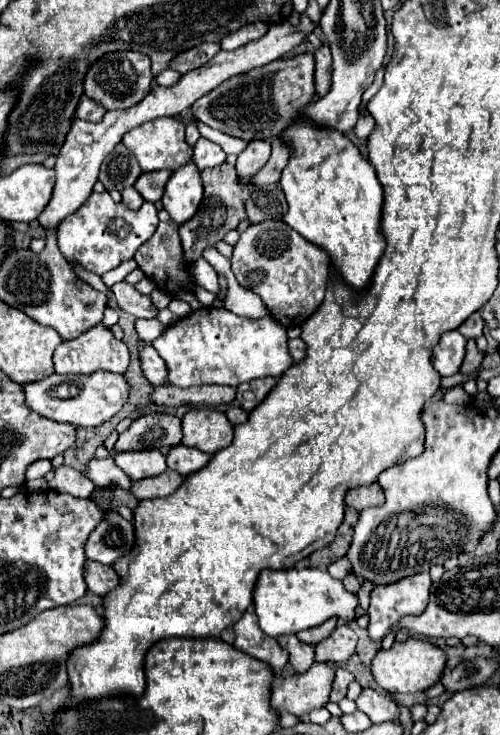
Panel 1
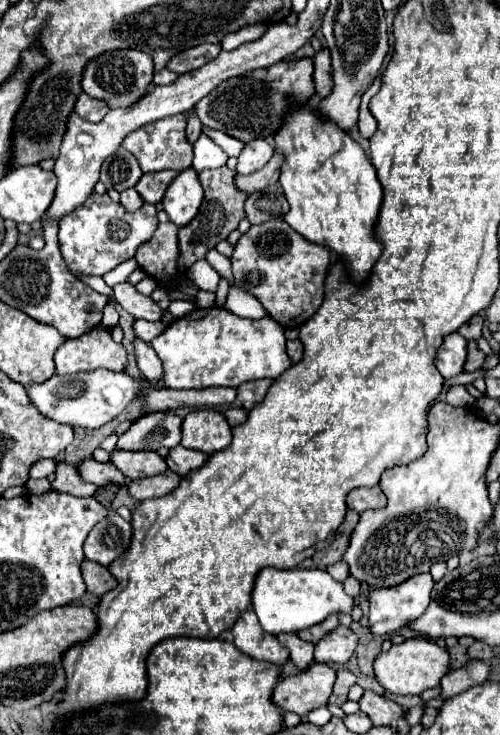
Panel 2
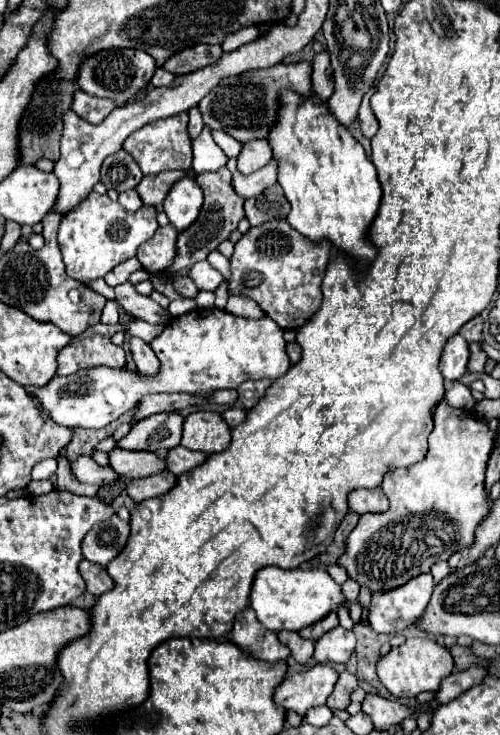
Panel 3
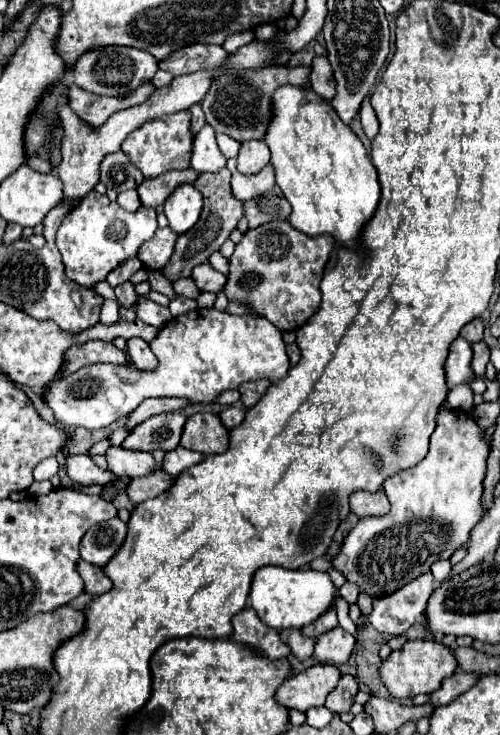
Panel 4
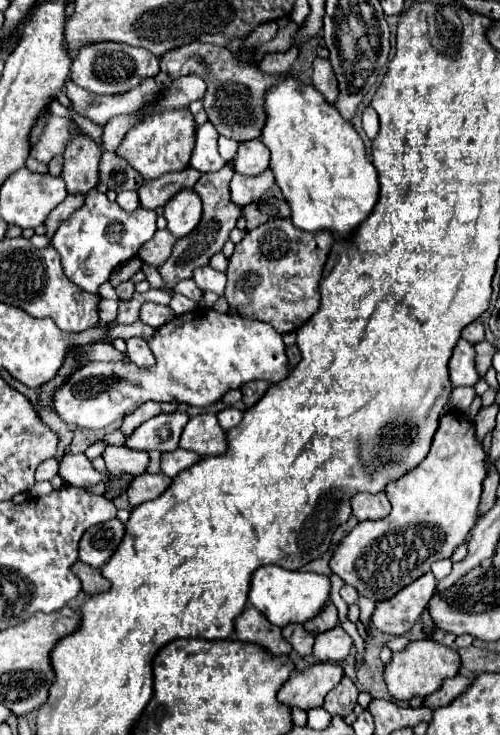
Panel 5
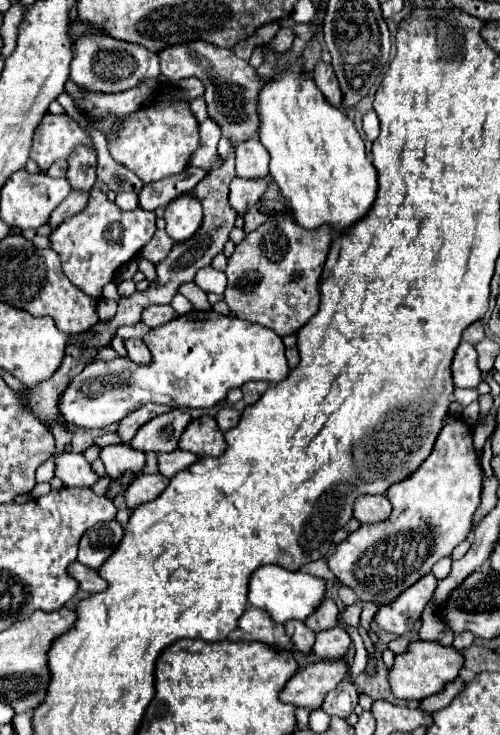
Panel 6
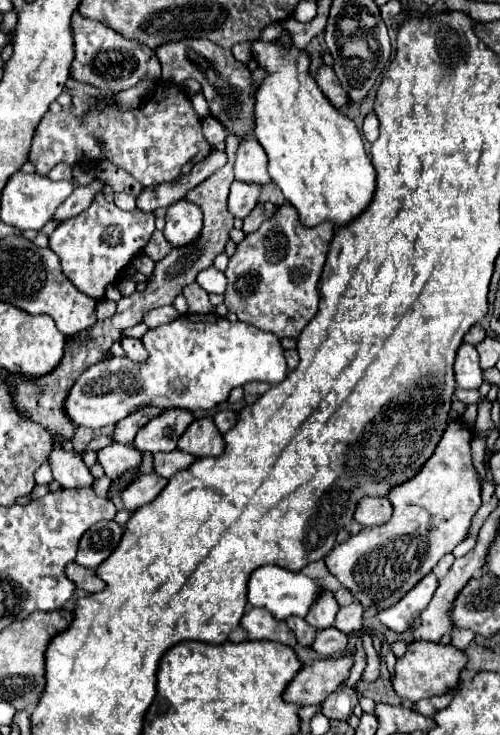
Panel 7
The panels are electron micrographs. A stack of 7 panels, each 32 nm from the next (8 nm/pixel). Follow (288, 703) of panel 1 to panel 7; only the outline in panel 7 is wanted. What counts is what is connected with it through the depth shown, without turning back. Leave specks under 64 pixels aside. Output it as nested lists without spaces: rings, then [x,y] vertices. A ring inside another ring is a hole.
[[[344,654],[338,658],[320,658],[304,666],[294,676],[294,680],[286,686],[282,698],[298,706],[322,704],[328,694],[332,694],[340,684],[344,684],[352,664],[352,654]]]

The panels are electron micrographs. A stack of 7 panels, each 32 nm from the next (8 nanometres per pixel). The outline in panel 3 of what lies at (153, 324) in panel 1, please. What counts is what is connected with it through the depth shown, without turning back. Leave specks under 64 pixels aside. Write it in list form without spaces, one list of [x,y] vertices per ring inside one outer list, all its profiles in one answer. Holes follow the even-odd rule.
[[[132,320],[132,322],[128,324],[128,332],[130,332],[132,336],[142,338],[144,342],[150,342],[150,340],[156,338],[162,330],[164,330],[164,324],[154,326],[154,324],[146,324],[146,322],[142,322],[142,320]]]

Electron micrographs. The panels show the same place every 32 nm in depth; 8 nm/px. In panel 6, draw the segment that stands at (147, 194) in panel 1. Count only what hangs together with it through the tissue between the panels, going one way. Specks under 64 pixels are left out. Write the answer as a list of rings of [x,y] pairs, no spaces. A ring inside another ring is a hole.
[[[188,168],[176,176],[168,176],[164,180],[156,180],[152,184],[144,184],[142,188],[142,206],[144,210],[156,210],[158,206],[168,206],[174,198],[178,198],[180,194],[190,192],[200,180],[202,176],[208,174],[202,168]]]

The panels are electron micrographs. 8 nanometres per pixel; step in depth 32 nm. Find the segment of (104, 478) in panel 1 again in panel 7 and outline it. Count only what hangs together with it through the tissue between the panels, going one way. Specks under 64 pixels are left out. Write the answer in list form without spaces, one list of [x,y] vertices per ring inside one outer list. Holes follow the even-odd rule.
[[[54,448],[52,456],[48,458],[52,464],[54,478],[62,484],[62,488],[82,488],[92,486],[94,476],[90,474],[88,466],[82,460],[82,454],[76,452],[64,452],[62,448]]]

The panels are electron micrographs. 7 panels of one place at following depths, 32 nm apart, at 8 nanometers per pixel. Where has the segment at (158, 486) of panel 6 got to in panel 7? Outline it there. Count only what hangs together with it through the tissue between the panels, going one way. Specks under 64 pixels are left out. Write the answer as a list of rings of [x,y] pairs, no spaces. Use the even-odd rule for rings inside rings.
[[[140,474],[124,492],[122,492],[122,500],[126,510],[134,512],[140,506],[152,502],[164,488],[166,488],[168,480],[162,478],[160,474]]]

